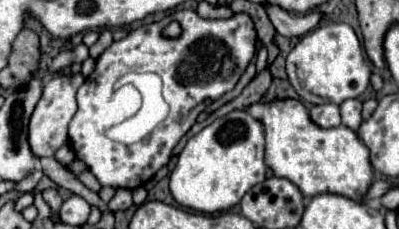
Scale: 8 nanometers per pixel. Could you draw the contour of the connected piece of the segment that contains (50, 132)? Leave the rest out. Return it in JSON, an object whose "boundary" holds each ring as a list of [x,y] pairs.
{"boundary":[[[54,76],[42,92],[40,102],[34,108],[34,114],[30,118],[28,126],[28,144],[32,148],[32,154],[38,158],[44,156],[54,156],[54,152],[68,140],[68,122],[72,120],[76,112],[76,90],[78,90],[78,80],[76,78],[66,78],[66,76]]]}

